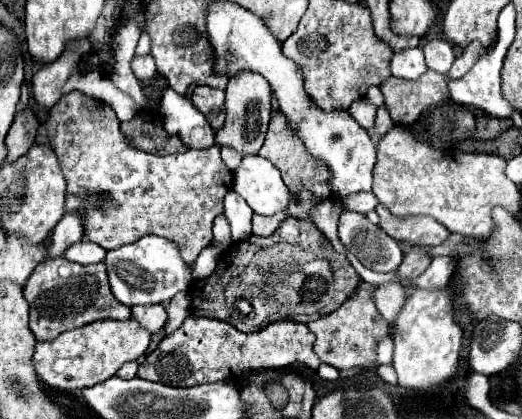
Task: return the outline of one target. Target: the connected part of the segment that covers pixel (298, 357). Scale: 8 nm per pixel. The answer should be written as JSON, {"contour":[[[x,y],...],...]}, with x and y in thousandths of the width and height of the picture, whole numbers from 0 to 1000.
{"contour":[[[362,754],[331,797],[320,797],[308,811],[301,835],[278,854],[262,897],[331,924],[370,924],[389,912],[454,907],[469,888],[496,878],[550,878],[580,869],[607,883],[615,864],[596,831],[600,816],[600,792],[584,773],[557,764],[534,764],[496,792],[466,797],[427,764]]]}

